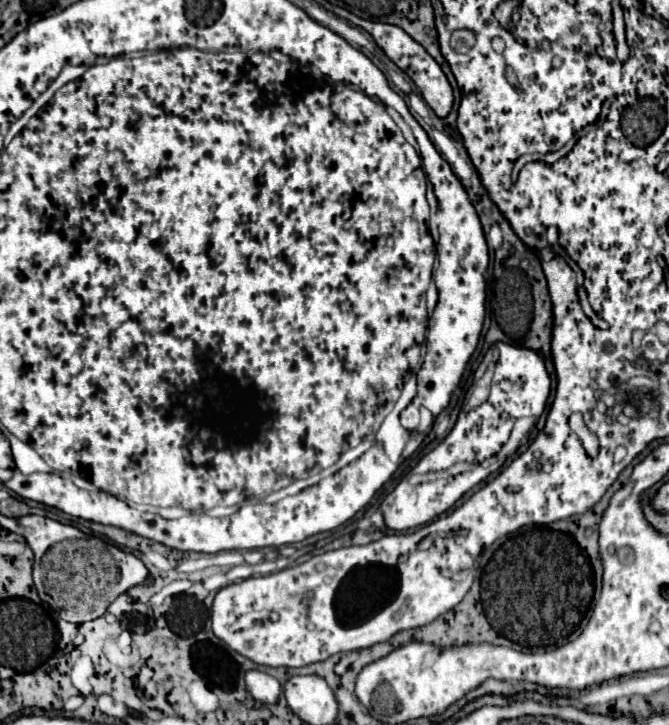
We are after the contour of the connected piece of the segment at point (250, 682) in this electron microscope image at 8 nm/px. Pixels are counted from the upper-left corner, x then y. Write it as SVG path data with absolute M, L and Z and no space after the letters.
M250 670L246 674L246 688L250 696L262 704L278 704L282 694L282 684L274 676L258 670Z

